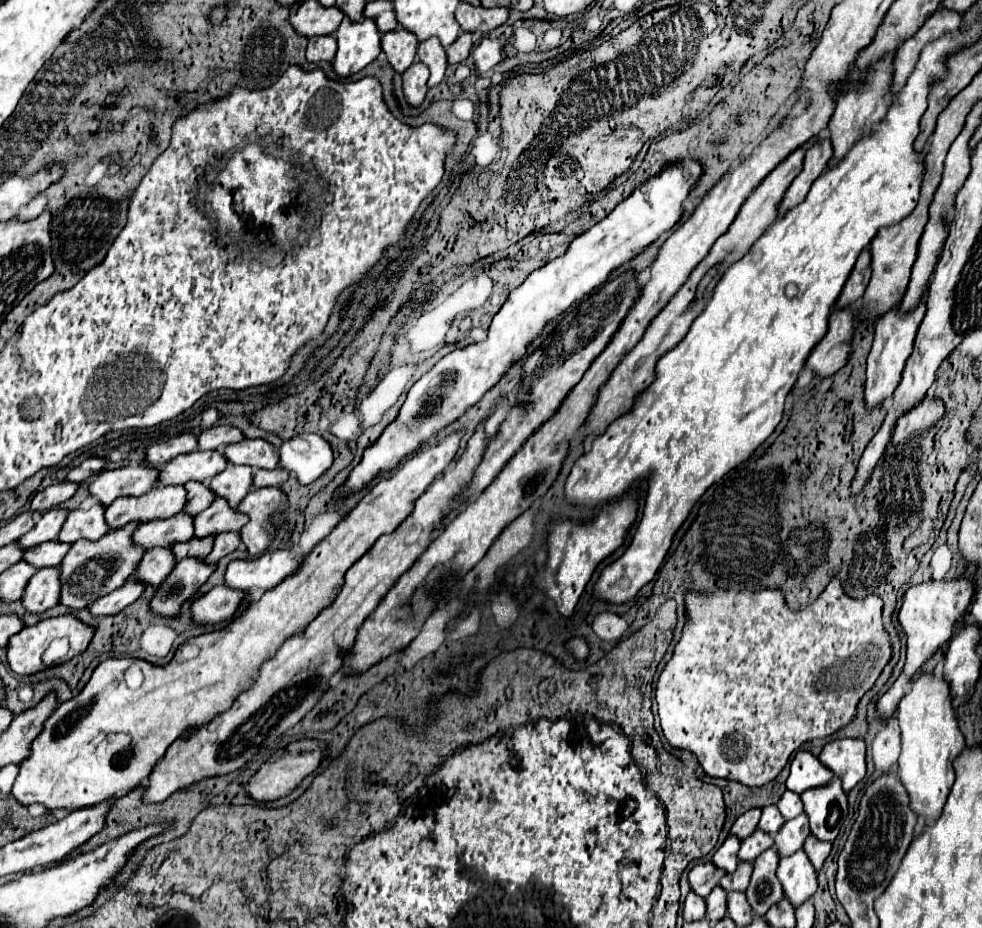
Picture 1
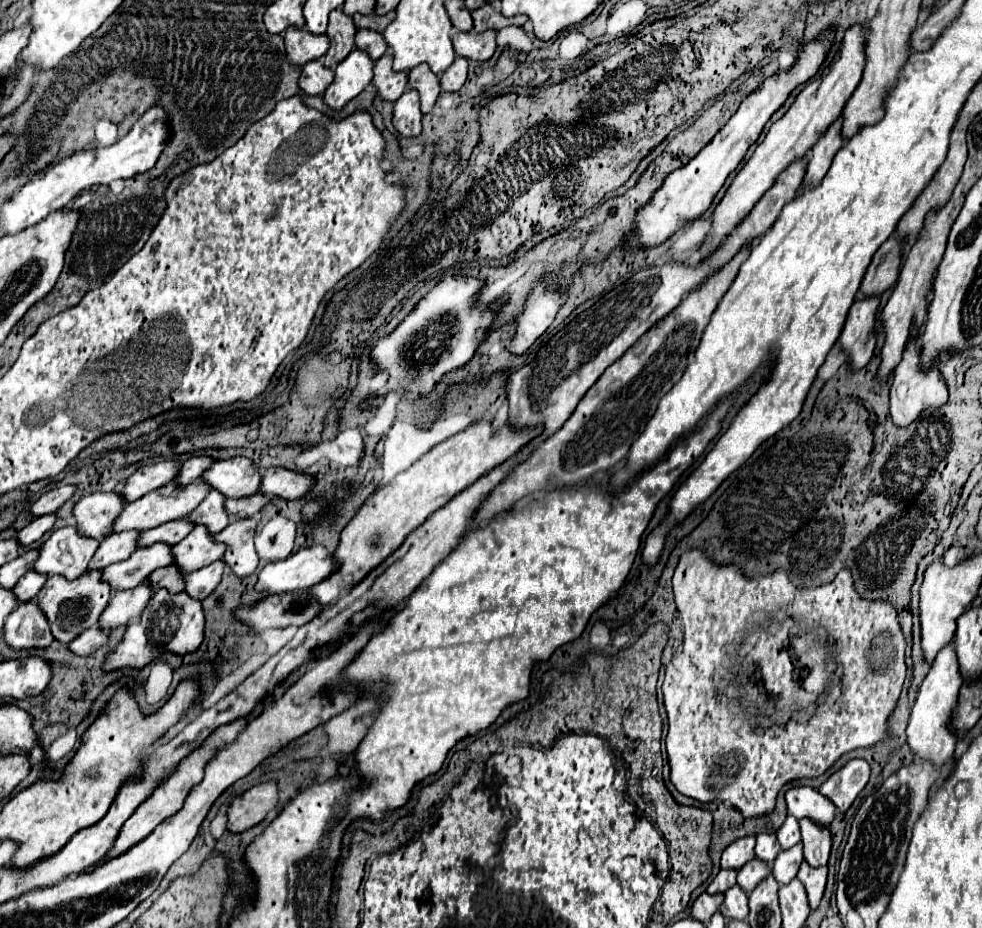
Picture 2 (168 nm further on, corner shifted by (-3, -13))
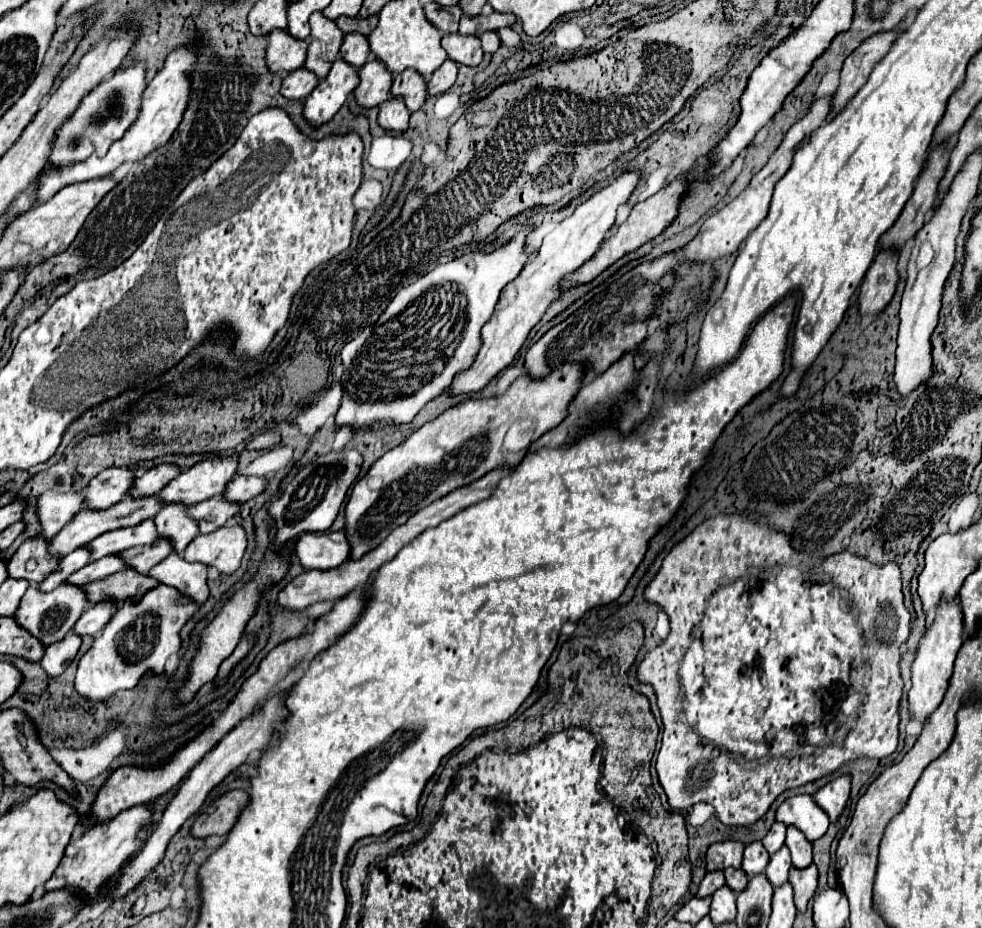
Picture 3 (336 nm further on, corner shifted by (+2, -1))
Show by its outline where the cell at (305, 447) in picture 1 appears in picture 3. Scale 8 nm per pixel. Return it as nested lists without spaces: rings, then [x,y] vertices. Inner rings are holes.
[[[236,475],[228,487],[224,497],[228,497],[228,501],[238,501],[244,503],[256,495],[260,495],[264,489],[268,487],[268,481],[264,477],[252,477],[252,475]]]

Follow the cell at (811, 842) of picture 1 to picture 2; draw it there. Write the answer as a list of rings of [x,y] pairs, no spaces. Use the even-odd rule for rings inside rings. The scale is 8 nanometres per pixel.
[[[803,863],[801,869],[799,869],[799,873],[797,873],[797,879],[805,885],[809,907],[817,909],[819,901],[823,897],[823,891],[825,891],[827,867],[809,867],[807,863]]]

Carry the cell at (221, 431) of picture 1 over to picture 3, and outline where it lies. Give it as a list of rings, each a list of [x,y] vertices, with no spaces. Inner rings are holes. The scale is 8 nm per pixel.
[[[160,463],[152,469],[138,473],[136,483],[132,485],[132,497],[152,495],[162,491],[176,475],[180,475],[180,467],[176,463]]]

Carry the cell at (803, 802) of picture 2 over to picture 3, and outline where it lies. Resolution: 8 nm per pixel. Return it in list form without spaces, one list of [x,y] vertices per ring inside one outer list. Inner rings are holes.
[[[794,795],[786,799],[778,807],[776,819],[784,821],[784,825],[798,827],[810,841],[820,839],[820,835],[824,835],[830,825],[828,815],[816,805],[812,795]]]

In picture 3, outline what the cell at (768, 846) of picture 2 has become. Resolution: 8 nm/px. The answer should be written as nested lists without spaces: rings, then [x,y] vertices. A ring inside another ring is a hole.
[[[752,841],[746,845],[744,849],[744,861],[742,861],[742,869],[746,871],[746,875],[756,875],[762,873],[766,869],[768,863],[768,851],[762,845],[762,841]]]

